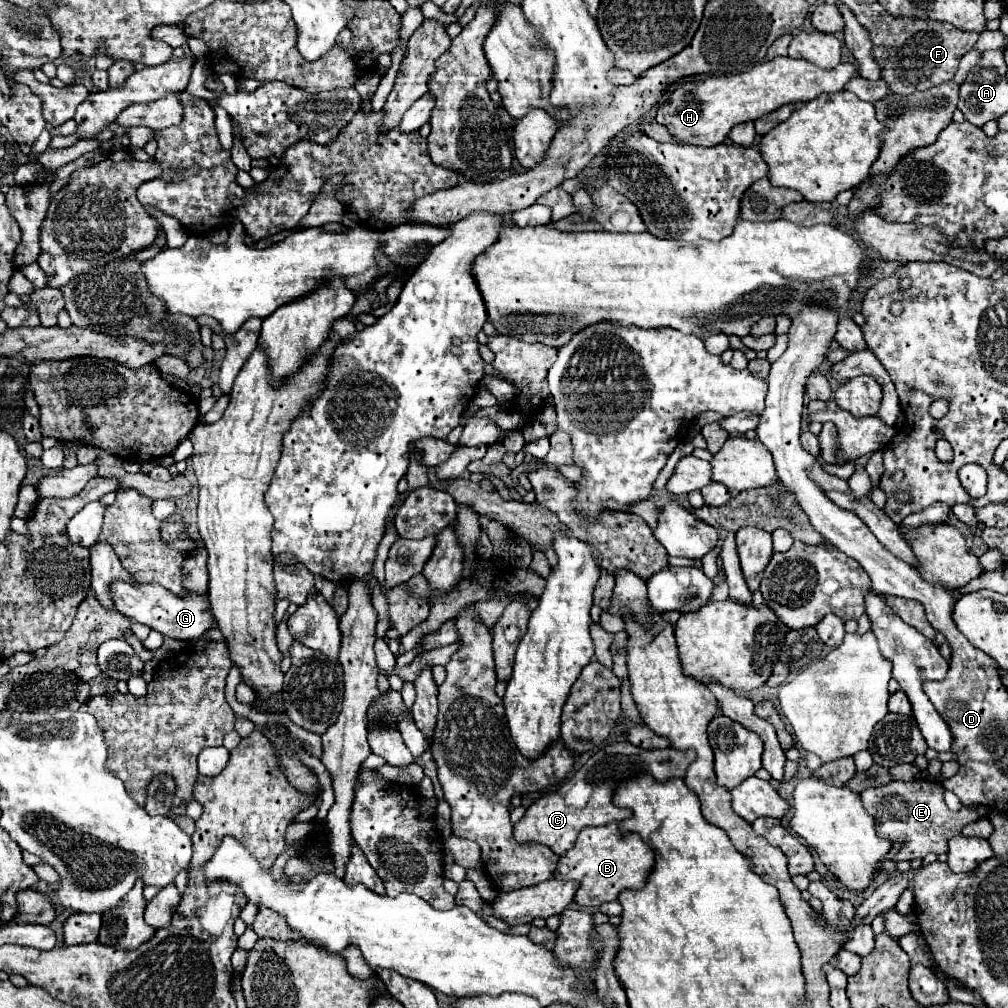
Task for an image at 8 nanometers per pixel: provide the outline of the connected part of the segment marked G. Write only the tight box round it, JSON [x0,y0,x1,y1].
[111,581,213,641]

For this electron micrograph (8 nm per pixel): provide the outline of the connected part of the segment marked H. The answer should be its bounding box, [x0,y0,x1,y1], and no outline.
[657,57,857,147]

